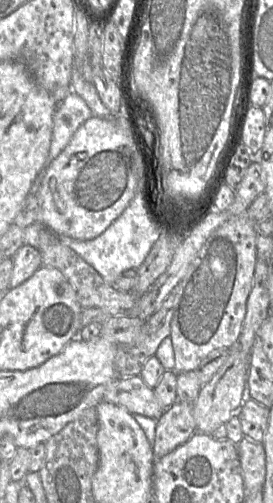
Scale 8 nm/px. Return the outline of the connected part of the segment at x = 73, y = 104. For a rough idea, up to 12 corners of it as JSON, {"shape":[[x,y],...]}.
{"shape":[[71,91],[57,104],[49,155],[42,168],[68,145],[93,116]]}

